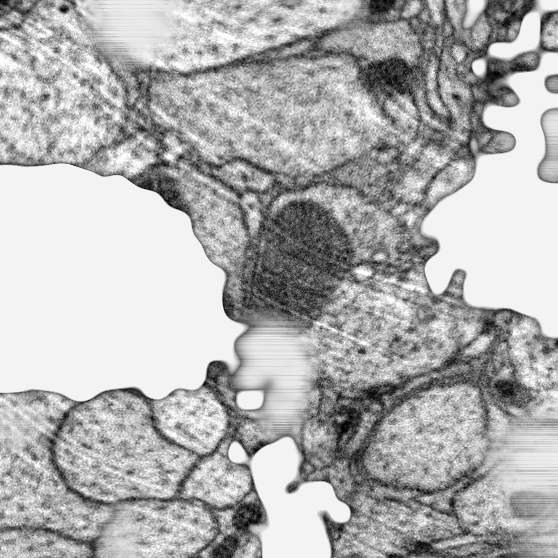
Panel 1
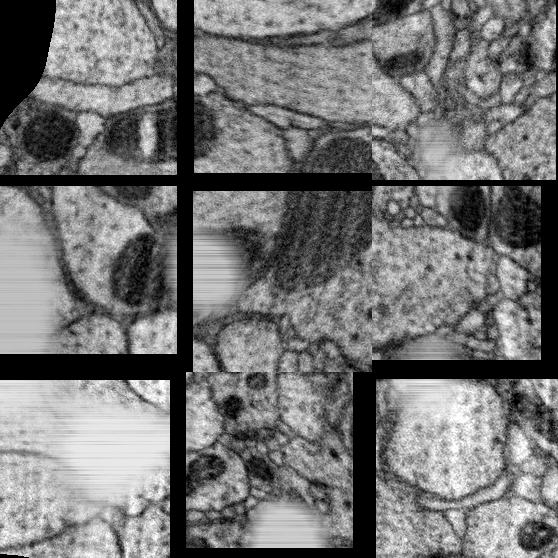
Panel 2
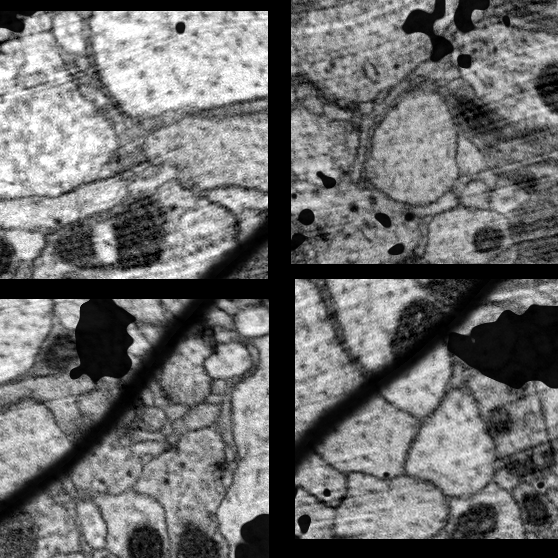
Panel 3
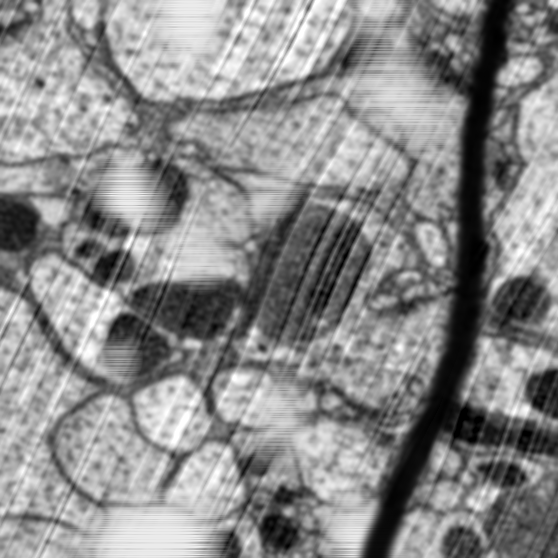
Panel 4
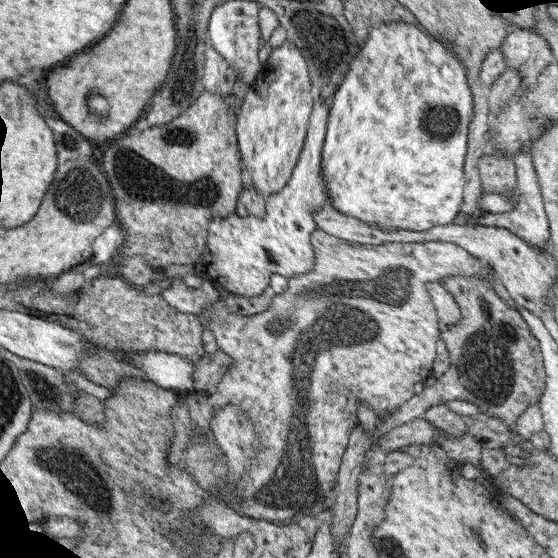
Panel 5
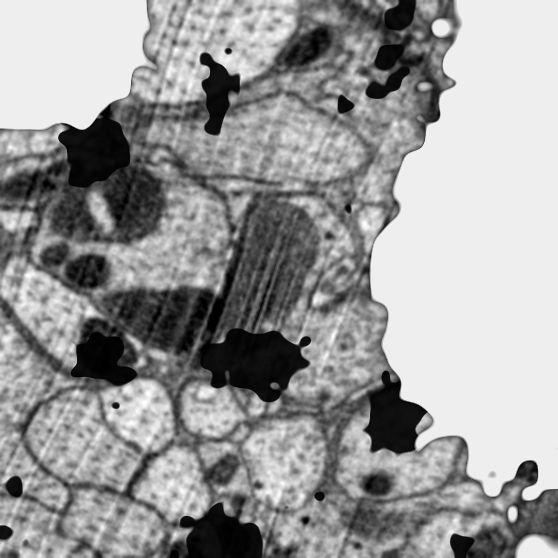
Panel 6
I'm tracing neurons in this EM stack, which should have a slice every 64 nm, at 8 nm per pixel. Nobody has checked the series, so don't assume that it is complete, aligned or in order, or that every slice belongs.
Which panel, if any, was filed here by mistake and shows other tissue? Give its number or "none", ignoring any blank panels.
5

